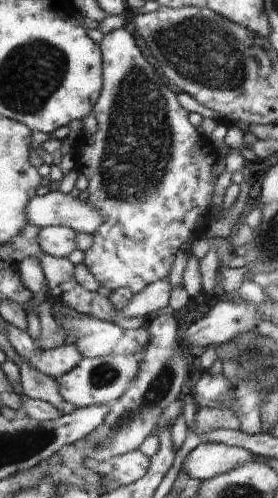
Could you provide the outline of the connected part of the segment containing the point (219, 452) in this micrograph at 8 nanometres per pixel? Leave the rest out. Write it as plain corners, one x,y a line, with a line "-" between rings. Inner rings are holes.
205,442
191,450
184,458
182,467
189,477
205,481
241,462
257,459
249,450
239,446

